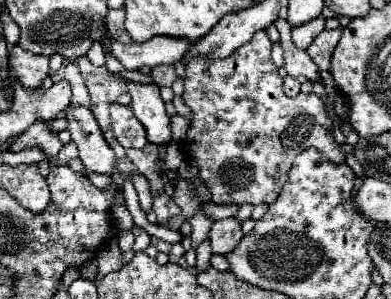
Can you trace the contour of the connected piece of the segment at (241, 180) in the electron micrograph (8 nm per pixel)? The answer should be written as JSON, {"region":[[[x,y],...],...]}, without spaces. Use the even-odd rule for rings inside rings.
{"region":[[[262,29],[226,59],[212,61],[208,57],[194,57],[190,63],[186,63],[182,99],[192,109],[192,121],[182,147],[192,159],[196,159],[200,167],[200,177],[210,187],[216,205],[274,203],[278,193],[282,191],[282,185],[288,179],[288,171],[294,157],[308,147],[316,147],[334,163],[344,163],[346,159],[340,145],[334,141],[334,125],[324,109],[322,99],[314,93],[288,97],[284,93],[278,67],[270,59],[270,51],[272,41]]]}

